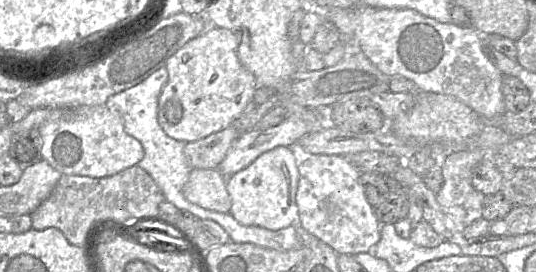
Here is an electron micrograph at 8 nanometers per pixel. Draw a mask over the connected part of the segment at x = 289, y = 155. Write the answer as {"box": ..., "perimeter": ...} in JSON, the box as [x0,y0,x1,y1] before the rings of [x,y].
{"box":[226,146,300,231],"perimeter":[[[278,146],[260,155],[236,174],[226,177],[231,198],[230,214],[242,225],[276,231],[299,224],[296,192],[299,181],[300,156],[294,148]]]}

